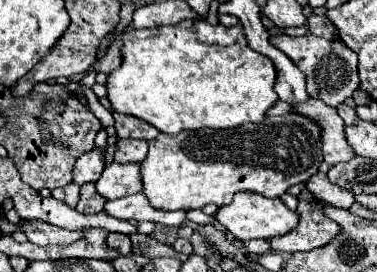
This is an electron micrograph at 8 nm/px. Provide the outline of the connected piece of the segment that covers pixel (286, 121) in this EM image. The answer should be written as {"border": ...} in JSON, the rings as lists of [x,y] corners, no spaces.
{"border":[[[291,112],[285,116],[267,116],[259,124],[243,124],[231,130],[201,128],[183,130],[177,136],[159,134],[159,138],[149,142],[149,154],[141,164],[141,192],[157,210],[191,210],[207,204],[225,206],[237,192],[257,192],[267,198],[279,198],[289,186],[301,184],[317,172],[319,162],[323,162],[319,132],[313,120]]]}

